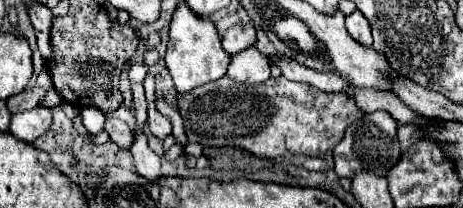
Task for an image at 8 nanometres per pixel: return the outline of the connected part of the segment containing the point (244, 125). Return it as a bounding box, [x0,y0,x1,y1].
[177,77,365,171]

